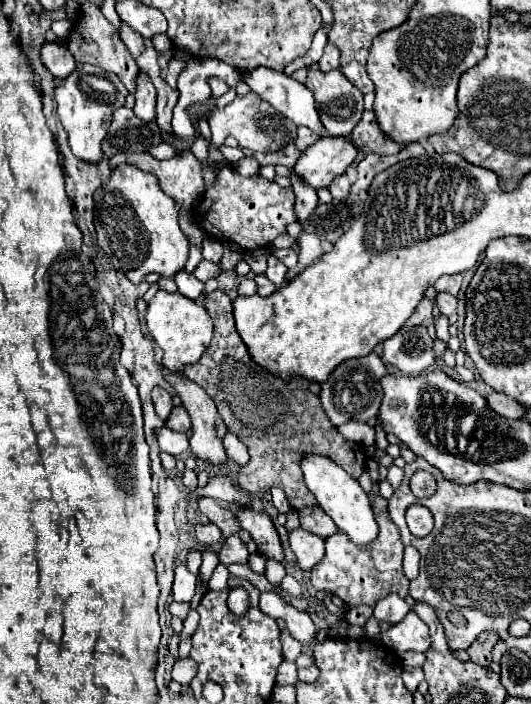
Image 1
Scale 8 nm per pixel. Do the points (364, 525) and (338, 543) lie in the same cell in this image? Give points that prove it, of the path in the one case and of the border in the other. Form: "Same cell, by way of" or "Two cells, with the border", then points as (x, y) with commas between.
Two cells, with the border (339, 530), (344, 531), (361, 548), (372, 543), (379, 533), (379, 525), (375, 520), (373, 504)

